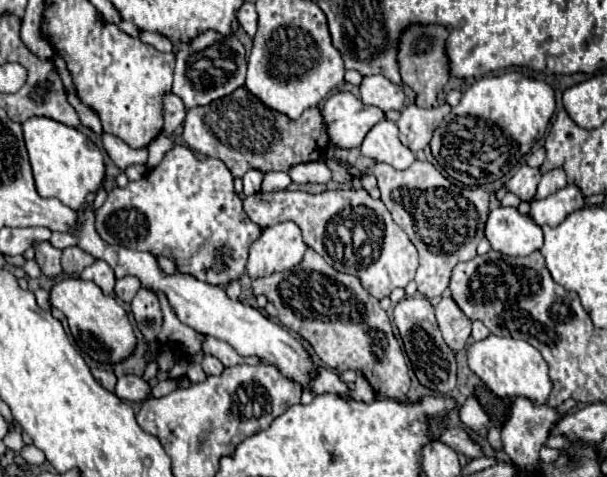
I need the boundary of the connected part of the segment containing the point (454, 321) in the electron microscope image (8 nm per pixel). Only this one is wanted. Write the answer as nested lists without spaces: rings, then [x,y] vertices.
[[[443,297],[435,307],[435,317],[449,349],[453,353],[463,351],[471,337],[471,321],[457,307],[457,303],[451,297]]]

